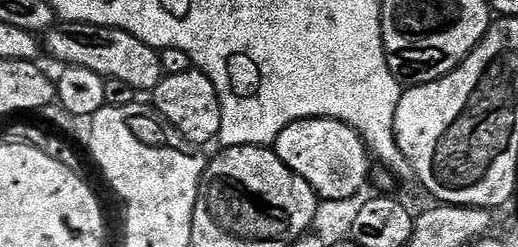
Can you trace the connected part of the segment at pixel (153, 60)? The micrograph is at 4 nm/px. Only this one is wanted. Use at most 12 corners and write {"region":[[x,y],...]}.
{"region":[[58,22],[43,51],[152,93],[158,48],[117,27]]}

